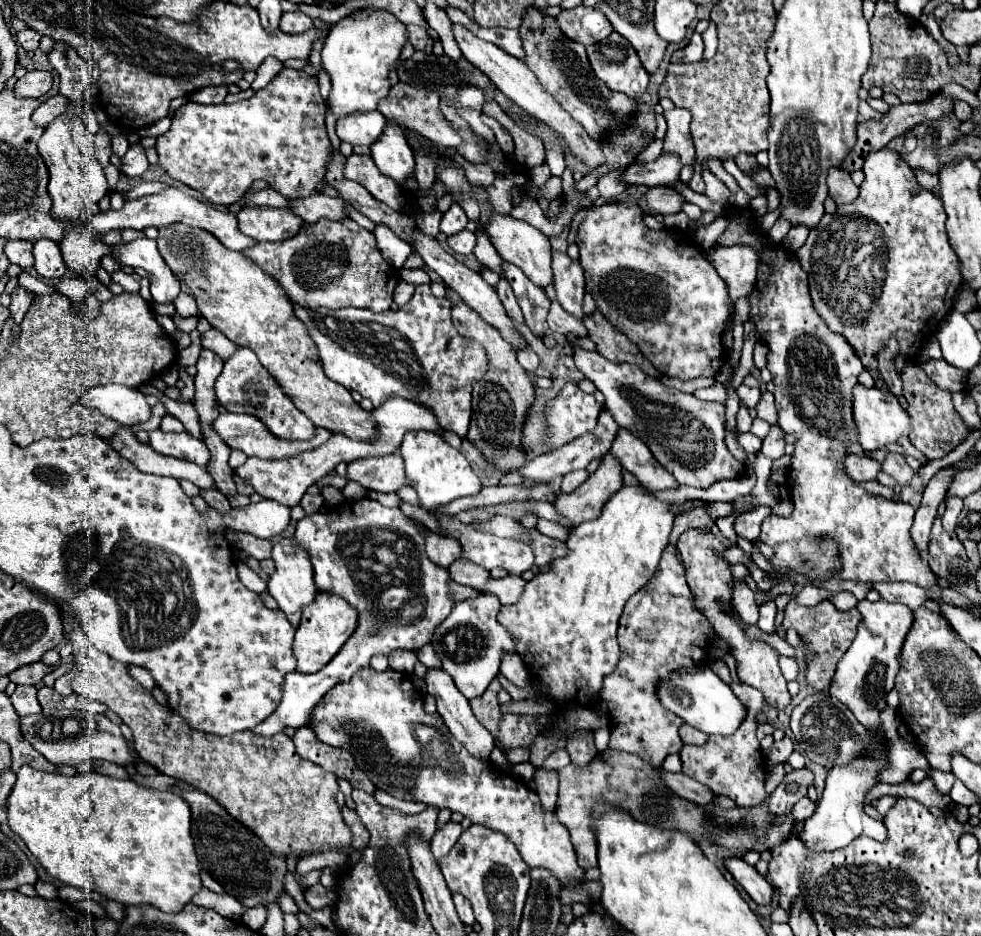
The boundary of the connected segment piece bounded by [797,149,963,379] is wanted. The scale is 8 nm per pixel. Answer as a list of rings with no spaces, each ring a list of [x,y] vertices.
[[[889,149],[871,153],[865,159],[863,171],[865,181],[859,197],[853,203],[839,205],[833,217],[825,213],[811,229],[805,245],[797,249],[797,257],[809,275],[813,307],[821,319],[833,333],[845,337],[873,379],[881,379],[877,371],[877,353],[895,337],[899,343],[899,353],[895,357],[897,373],[909,363],[917,363],[923,341],[933,335],[935,327],[953,311],[963,279],[959,275],[959,259],[947,241],[947,215],[941,199],[917,183],[913,169],[899,153]]]

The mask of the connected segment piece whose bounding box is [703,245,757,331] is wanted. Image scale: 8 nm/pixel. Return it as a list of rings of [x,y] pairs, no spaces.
[[[747,245],[711,247],[711,249],[703,251],[703,257],[709,259],[709,263],[717,269],[719,277],[727,283],[729,297],[731,297],[731,315],[725,323],[725,331],[731,331],[735,301],[745,297],[755,285],[755,275],[757,275],[755,249],[751,249]]]

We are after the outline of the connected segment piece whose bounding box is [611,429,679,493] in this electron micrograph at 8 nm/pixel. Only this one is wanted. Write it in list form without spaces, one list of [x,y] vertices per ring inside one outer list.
[[[619,429],[617,439],[611,447],[611,453],[623,463],[623,467],[637,477],[637,481],[647,487],[649,491],[663,491],[679,487],[679,483],[673,479],[671,473],[667,473],[659,463],[655,463],[655,457],[651,451],[647,451],[647,445],[629,431]]]

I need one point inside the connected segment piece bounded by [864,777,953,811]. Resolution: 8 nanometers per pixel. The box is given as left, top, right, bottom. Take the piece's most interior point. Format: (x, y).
(924, 792)

